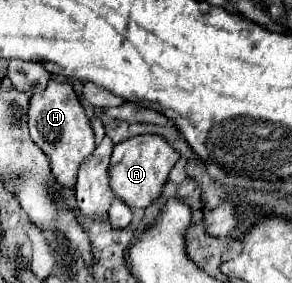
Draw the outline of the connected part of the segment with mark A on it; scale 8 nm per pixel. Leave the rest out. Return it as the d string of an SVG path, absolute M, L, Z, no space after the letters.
M138 135L134 139L126 139L118 143L112 151L110 187L114 195L120 197L130 209L146 209L152 201L160 197L162 187L168 181L168 173L178 159L180 153L158 135Z

